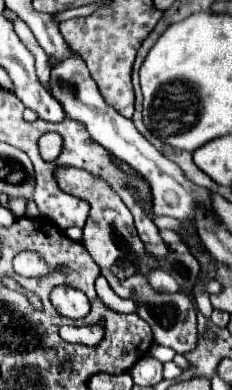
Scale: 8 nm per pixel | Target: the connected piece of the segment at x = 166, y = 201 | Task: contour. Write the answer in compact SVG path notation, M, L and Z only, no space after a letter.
M74 56L74 58L58 64L58 66L52 66L52 70L50 70L50 94L60 102L62 110L68 118L82 122L88 128L90 136L98 144L102 144L106 150L110 150L122 162L130 164L134 170L140 170L140 174L152 186L152 194L154 194L154 204L152 206L154 206L156 216L172 216L176 220L188 220L188 218L194 220L194 208L198 204L210 208L208 190L190 182L174 162L164 158L134 128L134 124L128 118L120 116L112 106L106 104L106 100L98 92L96 82L92 80L88 68L84 64L78 64L78 56Z

